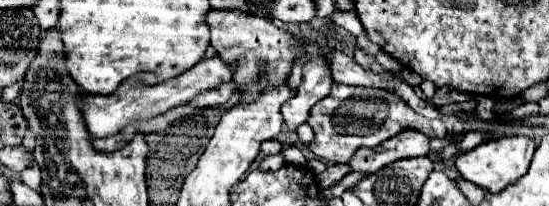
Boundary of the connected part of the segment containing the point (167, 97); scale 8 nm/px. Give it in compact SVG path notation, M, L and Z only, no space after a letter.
M215 54L213 58L203 58L193 68L175 76L173 80L165 80L165 82L149 86L149 84L143 84L141 76L131 76L129 80L123 80L113 94L107 94L107 96L87 94L85 102L81 106L87 130L93 134L93 138L107 138L111 134L121 132L125 126L129 126L133 122L151 120L159 114L165 114L171 108L187 104L189 100L193 100L193 96L197 96L201 92L209 92L209 90L213 90L225 82L231 82L235 68L237 68L237 64L225 64Z

